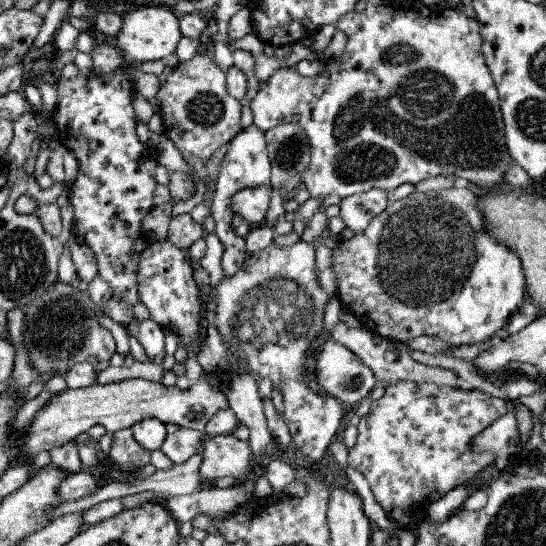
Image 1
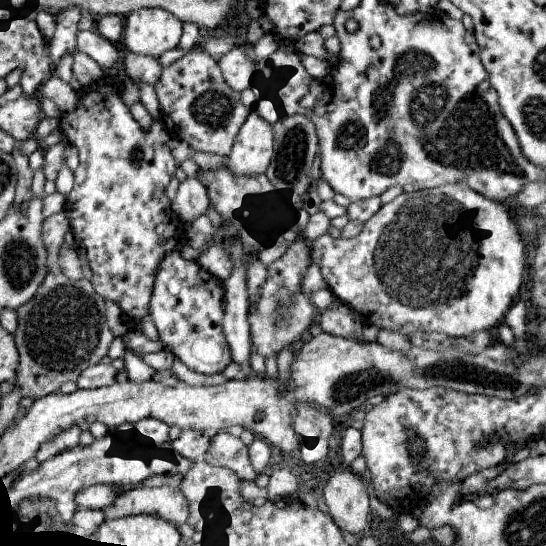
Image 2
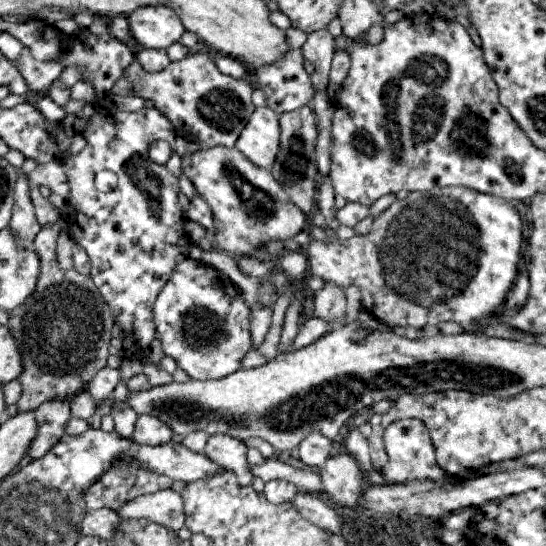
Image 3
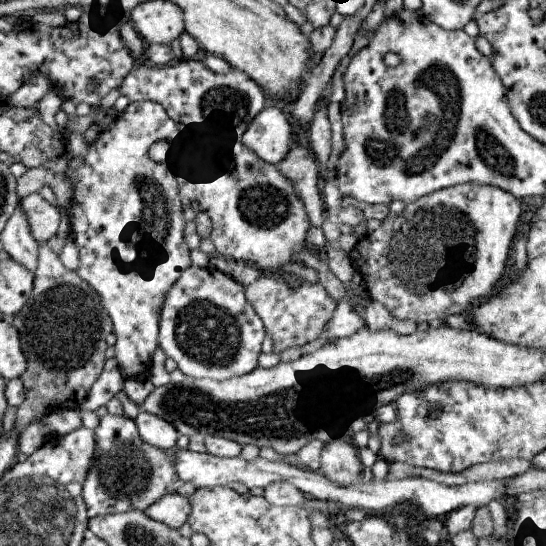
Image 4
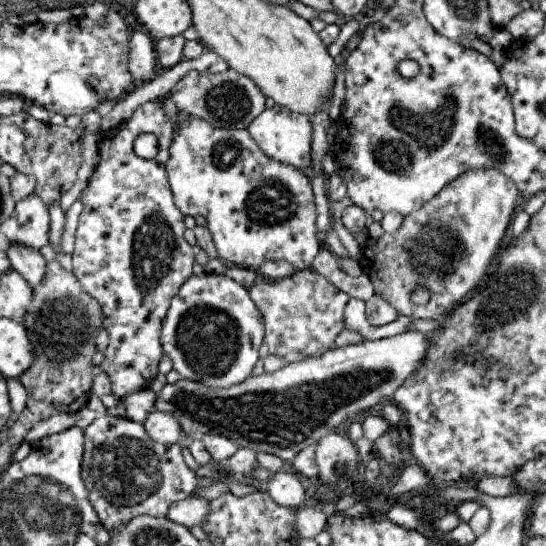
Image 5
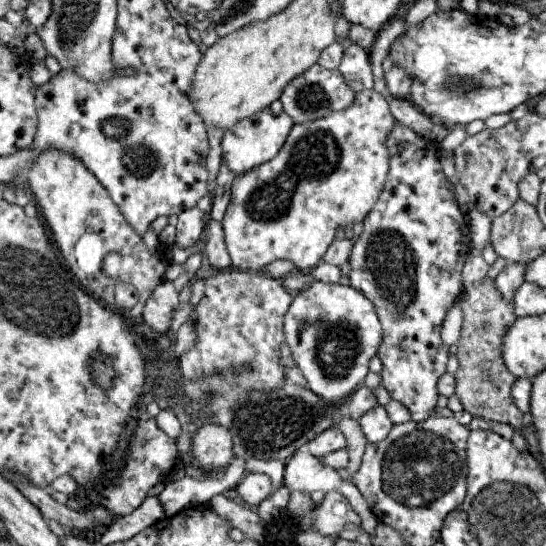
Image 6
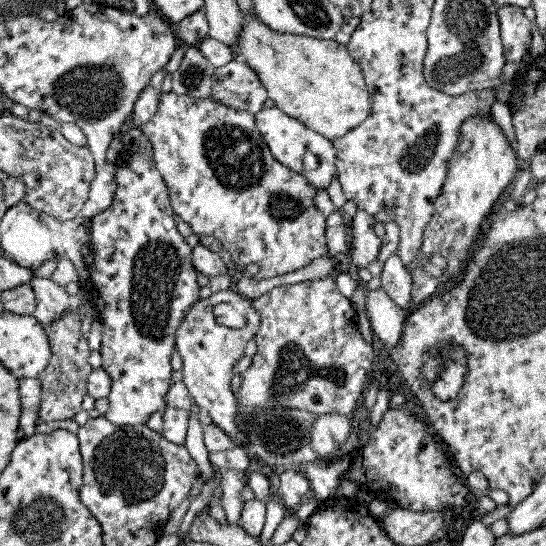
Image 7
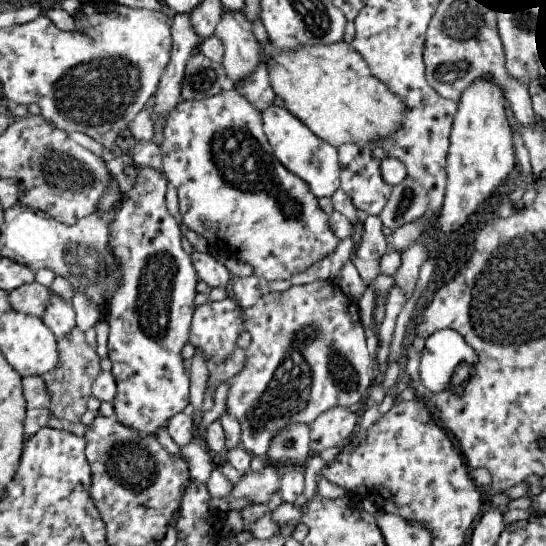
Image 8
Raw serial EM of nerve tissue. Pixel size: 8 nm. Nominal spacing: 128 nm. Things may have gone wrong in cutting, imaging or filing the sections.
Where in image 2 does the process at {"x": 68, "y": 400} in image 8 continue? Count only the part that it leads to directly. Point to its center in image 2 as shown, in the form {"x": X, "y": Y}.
{"x": 61, "y": 331}

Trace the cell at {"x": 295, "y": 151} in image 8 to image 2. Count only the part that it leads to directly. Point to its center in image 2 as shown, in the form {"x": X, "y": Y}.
{"x": 252, "y": 150}

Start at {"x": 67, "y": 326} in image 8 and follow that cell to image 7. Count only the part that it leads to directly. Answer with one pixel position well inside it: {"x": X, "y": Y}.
{"x": 52, "y": 301}

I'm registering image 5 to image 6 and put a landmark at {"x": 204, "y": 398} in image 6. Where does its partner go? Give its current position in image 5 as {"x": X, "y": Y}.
{"x": 341, "y": 398}

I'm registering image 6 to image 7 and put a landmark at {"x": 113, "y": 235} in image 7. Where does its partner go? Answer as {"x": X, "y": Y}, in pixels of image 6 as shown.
{"x": 432, "y": 235}

